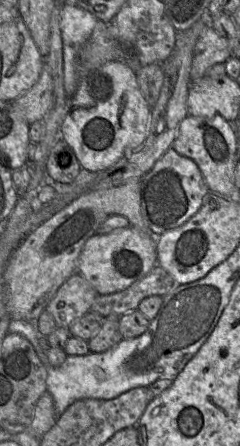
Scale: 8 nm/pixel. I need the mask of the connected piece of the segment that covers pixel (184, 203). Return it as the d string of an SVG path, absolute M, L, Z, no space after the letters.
M172 147L168 149L141 180L142 215L152 235L159 236L184 224L200 209L208 193L210 189L197 164Z

